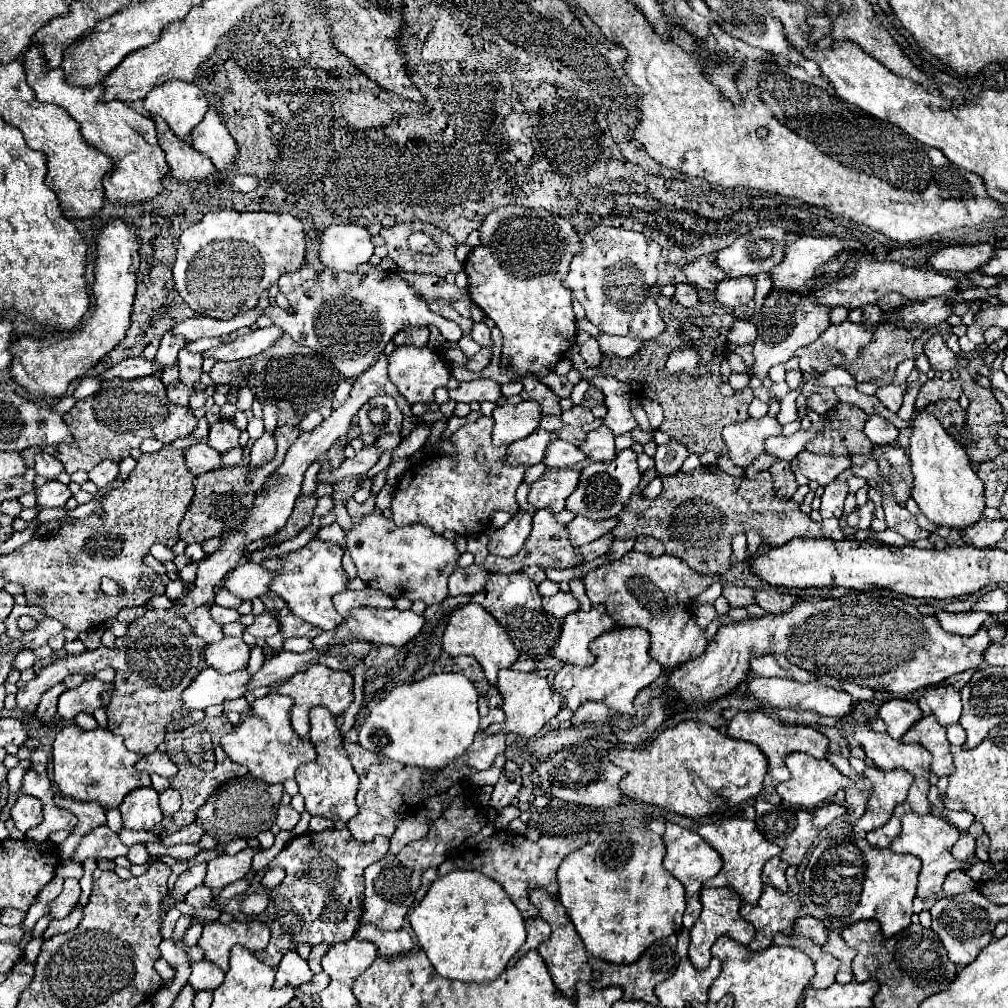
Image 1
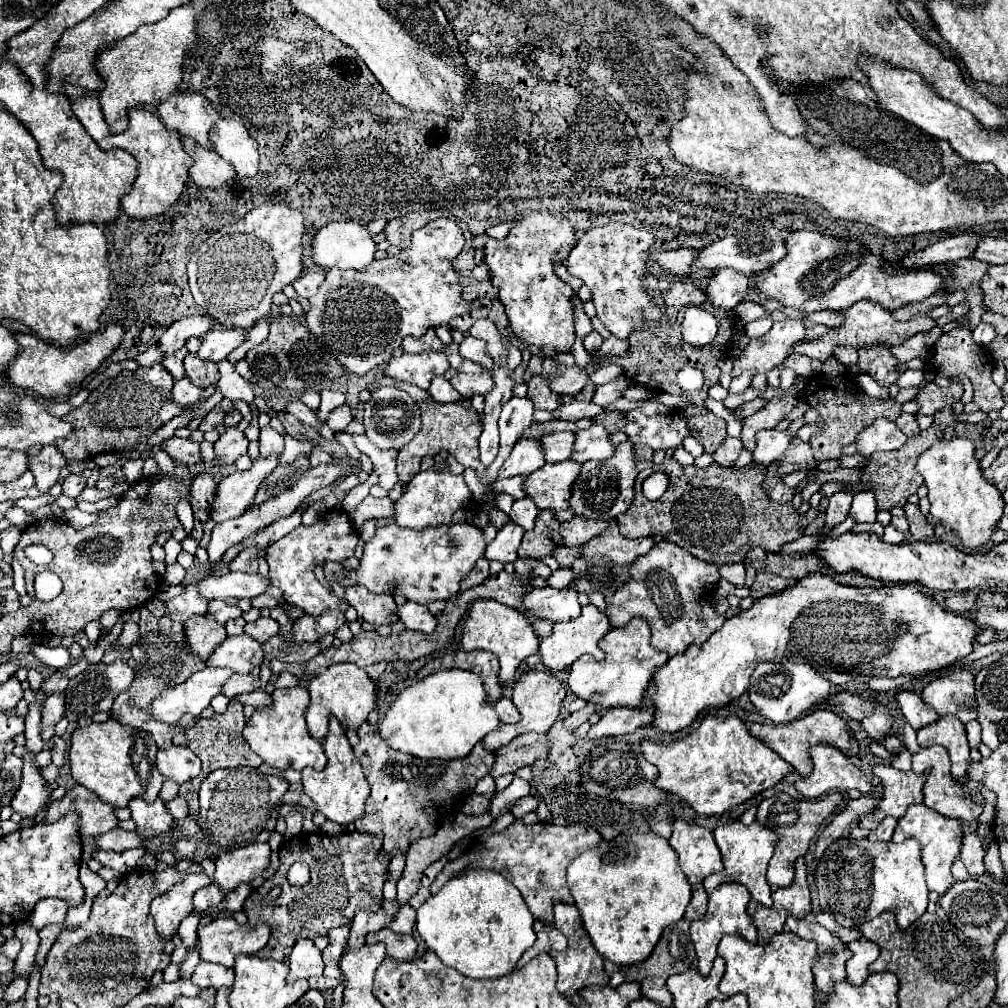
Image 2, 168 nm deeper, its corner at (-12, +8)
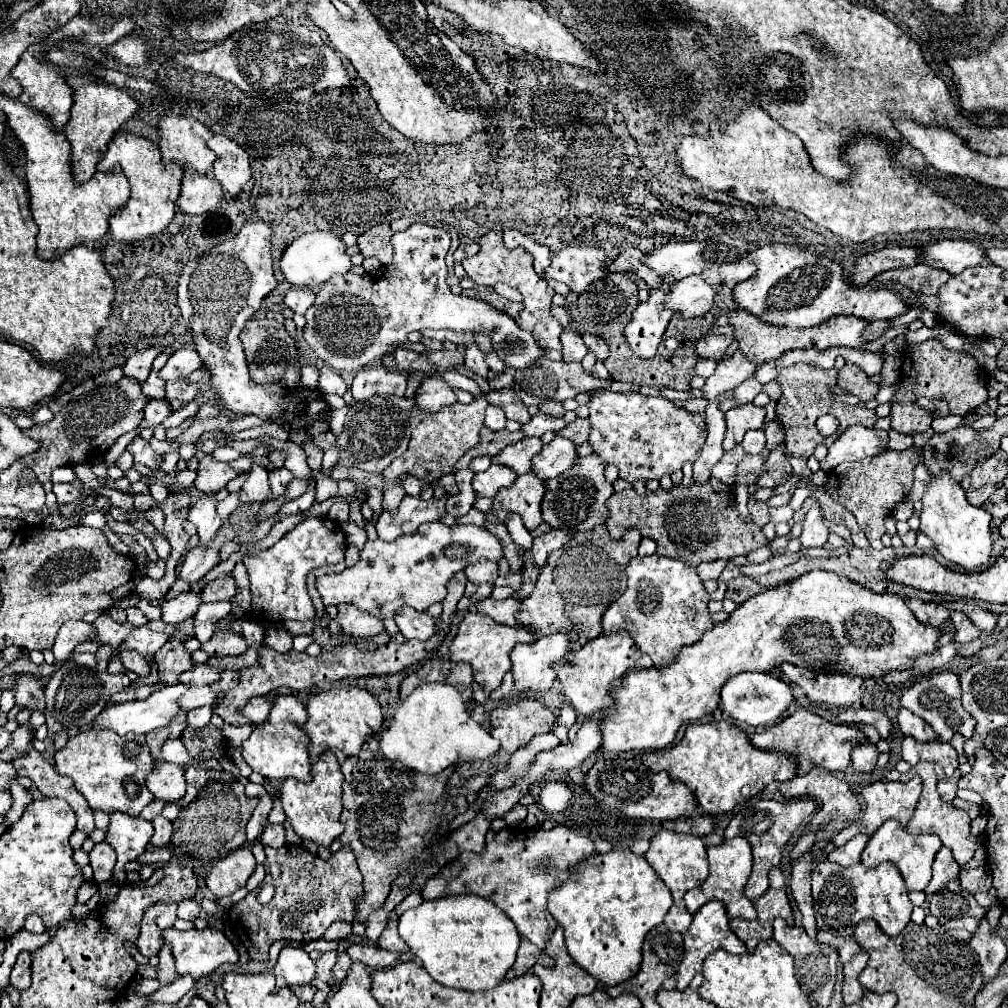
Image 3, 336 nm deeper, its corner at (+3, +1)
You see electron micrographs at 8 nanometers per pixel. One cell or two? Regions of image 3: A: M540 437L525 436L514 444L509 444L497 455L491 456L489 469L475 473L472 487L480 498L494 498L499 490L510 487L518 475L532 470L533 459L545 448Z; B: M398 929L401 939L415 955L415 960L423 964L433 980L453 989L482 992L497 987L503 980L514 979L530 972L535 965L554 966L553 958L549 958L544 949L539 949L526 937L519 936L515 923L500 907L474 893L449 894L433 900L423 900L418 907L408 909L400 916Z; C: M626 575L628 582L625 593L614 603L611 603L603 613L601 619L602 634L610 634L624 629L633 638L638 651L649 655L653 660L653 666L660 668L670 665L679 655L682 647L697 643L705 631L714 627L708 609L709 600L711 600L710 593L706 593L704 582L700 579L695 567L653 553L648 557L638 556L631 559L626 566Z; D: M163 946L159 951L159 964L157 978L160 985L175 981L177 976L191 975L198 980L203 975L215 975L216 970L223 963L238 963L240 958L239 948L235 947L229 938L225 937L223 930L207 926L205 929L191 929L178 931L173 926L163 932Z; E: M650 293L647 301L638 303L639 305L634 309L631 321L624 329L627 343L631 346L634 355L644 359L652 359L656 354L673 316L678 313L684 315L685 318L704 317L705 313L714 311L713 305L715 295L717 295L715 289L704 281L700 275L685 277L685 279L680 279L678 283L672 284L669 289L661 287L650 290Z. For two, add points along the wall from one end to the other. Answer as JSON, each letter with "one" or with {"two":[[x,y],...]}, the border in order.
{"A":{"two":[[492,463],[500,462],[506,464],[518,474]]},"B":{"two":[[520,936],[514,962],[505,973],[506,979]]},"C":"one","D":{"two":[[164,942],[170,946],[174,969],[178,975]]},"E":{"two":[[667,289],[665,305],[676,313]]}}

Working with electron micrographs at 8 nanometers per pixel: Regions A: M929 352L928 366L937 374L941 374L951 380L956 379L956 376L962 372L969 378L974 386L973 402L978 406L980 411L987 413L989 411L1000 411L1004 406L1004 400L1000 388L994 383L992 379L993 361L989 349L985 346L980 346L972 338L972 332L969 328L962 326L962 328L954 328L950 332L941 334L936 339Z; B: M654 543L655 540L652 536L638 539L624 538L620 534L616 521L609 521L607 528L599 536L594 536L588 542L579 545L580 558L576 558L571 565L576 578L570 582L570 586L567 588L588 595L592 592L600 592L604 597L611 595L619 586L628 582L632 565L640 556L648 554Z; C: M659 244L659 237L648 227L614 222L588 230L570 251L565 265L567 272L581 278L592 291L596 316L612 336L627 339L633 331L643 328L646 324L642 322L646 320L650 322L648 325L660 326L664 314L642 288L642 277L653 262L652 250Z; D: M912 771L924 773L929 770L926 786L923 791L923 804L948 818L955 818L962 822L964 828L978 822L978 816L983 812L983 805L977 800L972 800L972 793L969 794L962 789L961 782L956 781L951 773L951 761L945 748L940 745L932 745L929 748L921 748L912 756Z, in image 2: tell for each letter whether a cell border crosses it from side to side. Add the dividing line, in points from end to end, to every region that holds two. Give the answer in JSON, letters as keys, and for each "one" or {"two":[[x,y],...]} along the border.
{"A":"one","B":"one","C":"one","D":"one"}

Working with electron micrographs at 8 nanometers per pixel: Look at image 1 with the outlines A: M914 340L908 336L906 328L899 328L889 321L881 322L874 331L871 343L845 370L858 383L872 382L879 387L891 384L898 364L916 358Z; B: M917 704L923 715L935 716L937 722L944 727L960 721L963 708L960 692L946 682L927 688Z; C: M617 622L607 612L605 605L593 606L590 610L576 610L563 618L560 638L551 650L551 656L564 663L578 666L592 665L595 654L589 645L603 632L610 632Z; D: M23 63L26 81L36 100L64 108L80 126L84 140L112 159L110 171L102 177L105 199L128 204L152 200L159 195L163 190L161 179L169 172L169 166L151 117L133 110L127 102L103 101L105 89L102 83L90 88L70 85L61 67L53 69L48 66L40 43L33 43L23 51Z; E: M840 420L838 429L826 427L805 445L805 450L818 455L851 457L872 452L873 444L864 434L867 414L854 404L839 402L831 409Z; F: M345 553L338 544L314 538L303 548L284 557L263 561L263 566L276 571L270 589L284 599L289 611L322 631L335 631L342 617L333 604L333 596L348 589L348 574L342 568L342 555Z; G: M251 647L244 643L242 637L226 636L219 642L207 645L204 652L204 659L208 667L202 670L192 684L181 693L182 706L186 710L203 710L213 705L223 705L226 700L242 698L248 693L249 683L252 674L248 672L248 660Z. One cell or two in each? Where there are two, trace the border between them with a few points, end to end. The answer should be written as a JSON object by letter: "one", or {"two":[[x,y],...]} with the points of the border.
{"A":"one","B":"one","C":"one","D":"one","E":"one","F":"one","G":{"two":[[208,667],[211,666],[222,673],[229,673],[245,667]]}}

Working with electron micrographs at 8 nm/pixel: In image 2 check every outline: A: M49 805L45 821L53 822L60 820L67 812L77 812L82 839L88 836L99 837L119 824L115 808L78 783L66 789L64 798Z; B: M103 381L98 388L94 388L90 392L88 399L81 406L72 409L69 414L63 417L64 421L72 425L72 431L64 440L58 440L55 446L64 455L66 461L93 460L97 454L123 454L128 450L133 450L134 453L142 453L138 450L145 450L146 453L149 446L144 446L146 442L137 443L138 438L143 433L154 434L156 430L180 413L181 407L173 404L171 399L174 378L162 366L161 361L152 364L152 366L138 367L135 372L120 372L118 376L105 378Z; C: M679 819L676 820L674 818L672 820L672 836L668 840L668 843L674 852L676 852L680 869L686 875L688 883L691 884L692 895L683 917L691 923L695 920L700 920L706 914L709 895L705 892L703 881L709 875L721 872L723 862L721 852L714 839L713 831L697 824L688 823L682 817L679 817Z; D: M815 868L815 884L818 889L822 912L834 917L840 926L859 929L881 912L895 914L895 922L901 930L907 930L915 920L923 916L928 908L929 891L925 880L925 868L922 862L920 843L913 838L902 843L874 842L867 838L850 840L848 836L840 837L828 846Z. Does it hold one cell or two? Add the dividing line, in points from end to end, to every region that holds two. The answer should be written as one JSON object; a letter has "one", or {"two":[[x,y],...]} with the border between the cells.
{"A":"one","B":"one","C":"one","D":"one"}

